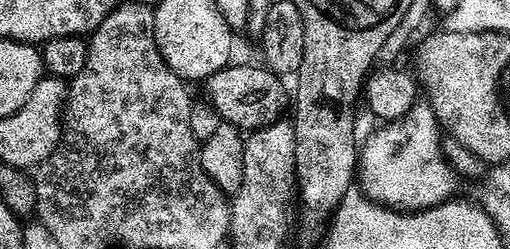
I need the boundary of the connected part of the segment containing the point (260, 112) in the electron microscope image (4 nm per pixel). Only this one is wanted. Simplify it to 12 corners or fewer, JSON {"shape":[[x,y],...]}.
{"shape":[[229,63],[208,77],[223,123],[255,130],[285,115],[267,67]]}

